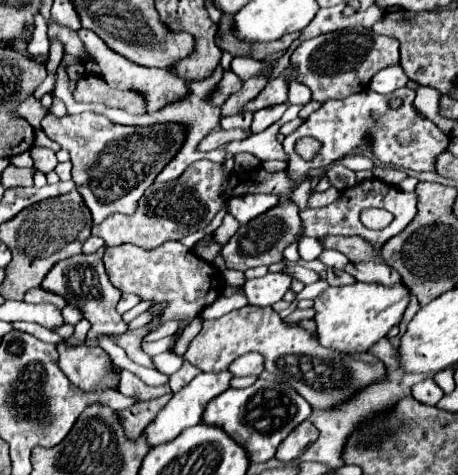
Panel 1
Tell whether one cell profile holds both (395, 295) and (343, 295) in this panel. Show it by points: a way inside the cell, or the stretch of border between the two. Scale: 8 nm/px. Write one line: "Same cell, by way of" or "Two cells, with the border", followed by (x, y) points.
Same cell, by way of (369, 293)

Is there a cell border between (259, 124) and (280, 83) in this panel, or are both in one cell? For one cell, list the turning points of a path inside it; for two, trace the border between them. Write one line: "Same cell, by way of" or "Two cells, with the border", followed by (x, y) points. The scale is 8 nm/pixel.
Two cells, with the border (254, 113), (258, 110), (261, 110), (262, 108), (270, 108), (270, 106), (277, 106), (278, 104), (287, 103)

